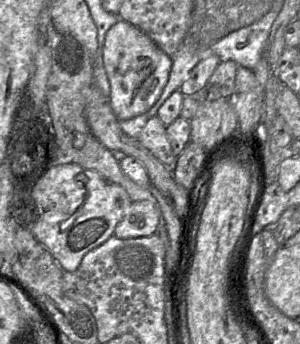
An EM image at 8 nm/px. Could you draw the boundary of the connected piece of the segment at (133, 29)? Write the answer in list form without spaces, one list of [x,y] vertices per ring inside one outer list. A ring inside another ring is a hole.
[[[118,20],[106,32],[103,63],[110,84],[109,104],[122,121],[147,112],[160,97],[172,66],[172,58],[140,28]]]

